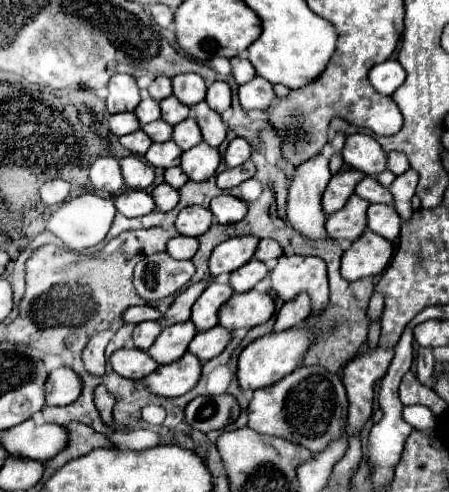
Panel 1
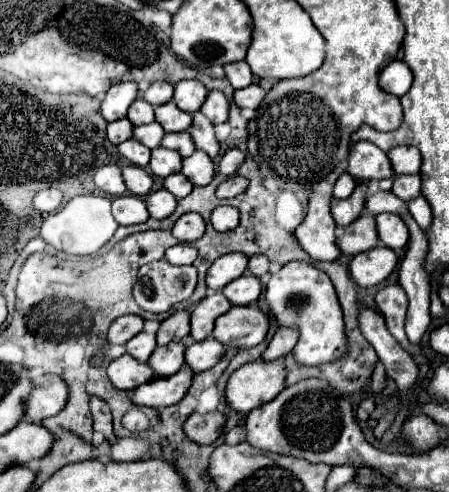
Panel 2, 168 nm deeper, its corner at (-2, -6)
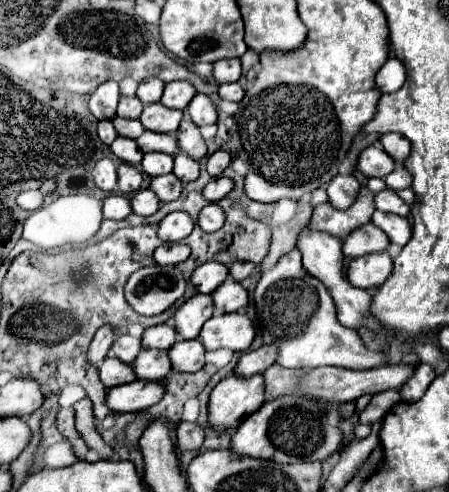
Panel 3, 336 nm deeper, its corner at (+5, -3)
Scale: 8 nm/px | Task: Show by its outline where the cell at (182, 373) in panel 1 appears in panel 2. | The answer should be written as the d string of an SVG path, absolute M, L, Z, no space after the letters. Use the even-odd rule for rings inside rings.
M178 371L172 377L164 377L164 379L152 379L136 387L130 393L130 401L140 407L154 407L154 409L170 407L186 395L190 381L192 381L192 373L186 371Z

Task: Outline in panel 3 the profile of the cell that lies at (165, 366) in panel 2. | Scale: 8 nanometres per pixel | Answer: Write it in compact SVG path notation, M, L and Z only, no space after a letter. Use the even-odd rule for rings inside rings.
M141 350L133 362L133 370L139 380L161 382L171 372L171 360L169 360L167 352Z

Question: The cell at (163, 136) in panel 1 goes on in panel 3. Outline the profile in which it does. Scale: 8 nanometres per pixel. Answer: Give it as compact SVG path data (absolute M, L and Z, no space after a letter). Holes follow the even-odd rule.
M115 118L113 120L119 136L125 136L125 138L133 138L137 140L141 136L141 132L145 130L143 124L139 120L125 120L125 118Z

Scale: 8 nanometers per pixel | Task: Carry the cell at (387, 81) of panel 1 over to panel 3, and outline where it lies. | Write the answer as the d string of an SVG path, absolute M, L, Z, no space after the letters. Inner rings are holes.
M389 58L377 72L375 82L383 94L397 92L405 82L405 66L397 58Z

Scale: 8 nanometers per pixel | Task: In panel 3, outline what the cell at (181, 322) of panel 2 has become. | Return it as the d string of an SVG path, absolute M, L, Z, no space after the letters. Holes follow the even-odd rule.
M157 324L143 332L143 348L157 348L157 350L169 350L175 344L177 330L169 324Z

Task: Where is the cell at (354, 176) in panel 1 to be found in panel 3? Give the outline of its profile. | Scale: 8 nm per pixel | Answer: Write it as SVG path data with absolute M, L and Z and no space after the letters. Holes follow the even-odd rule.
M365 186L359 190L357 200L347 210L337 210L331 206L331 202L319 204L311 216L311 228L329 232L337 238L345 238L351 230L367 224L373 212L375 212L373 192Z

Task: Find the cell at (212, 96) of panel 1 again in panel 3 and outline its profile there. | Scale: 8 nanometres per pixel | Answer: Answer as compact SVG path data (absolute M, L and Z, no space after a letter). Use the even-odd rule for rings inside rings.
M197 94L189 102L187 112L189 112L191 120L197 126L205 126L205 124L215 124L217 122L217 108L215 108L215 104L211 102L211 98L207 94Z

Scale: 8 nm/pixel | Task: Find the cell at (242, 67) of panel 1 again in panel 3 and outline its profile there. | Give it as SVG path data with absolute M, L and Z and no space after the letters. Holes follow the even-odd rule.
M239 58L217 60L213 64L213 74L219 84L237 82L241 78L241 60Z

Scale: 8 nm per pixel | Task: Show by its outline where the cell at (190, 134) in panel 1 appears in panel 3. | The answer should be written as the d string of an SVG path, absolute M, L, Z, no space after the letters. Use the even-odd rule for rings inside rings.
M145 130L139 138L137 144L143 152L165 152L165 154L177 154L177 140L175 134L159 134L159 132L149 132Z

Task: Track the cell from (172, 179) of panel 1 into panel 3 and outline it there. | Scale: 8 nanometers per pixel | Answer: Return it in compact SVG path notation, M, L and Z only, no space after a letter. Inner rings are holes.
M161 174L151 180L151 190L159 196L161 202L171 202L179 198L183 184L175 174Z

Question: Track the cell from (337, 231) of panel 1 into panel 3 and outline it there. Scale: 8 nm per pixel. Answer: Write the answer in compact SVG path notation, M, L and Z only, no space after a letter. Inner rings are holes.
M363 224L361 228L355 228L349 236L343 240L343 254L349 258L357 258L369 252L379 252L389 246L387 236L373 224Z

